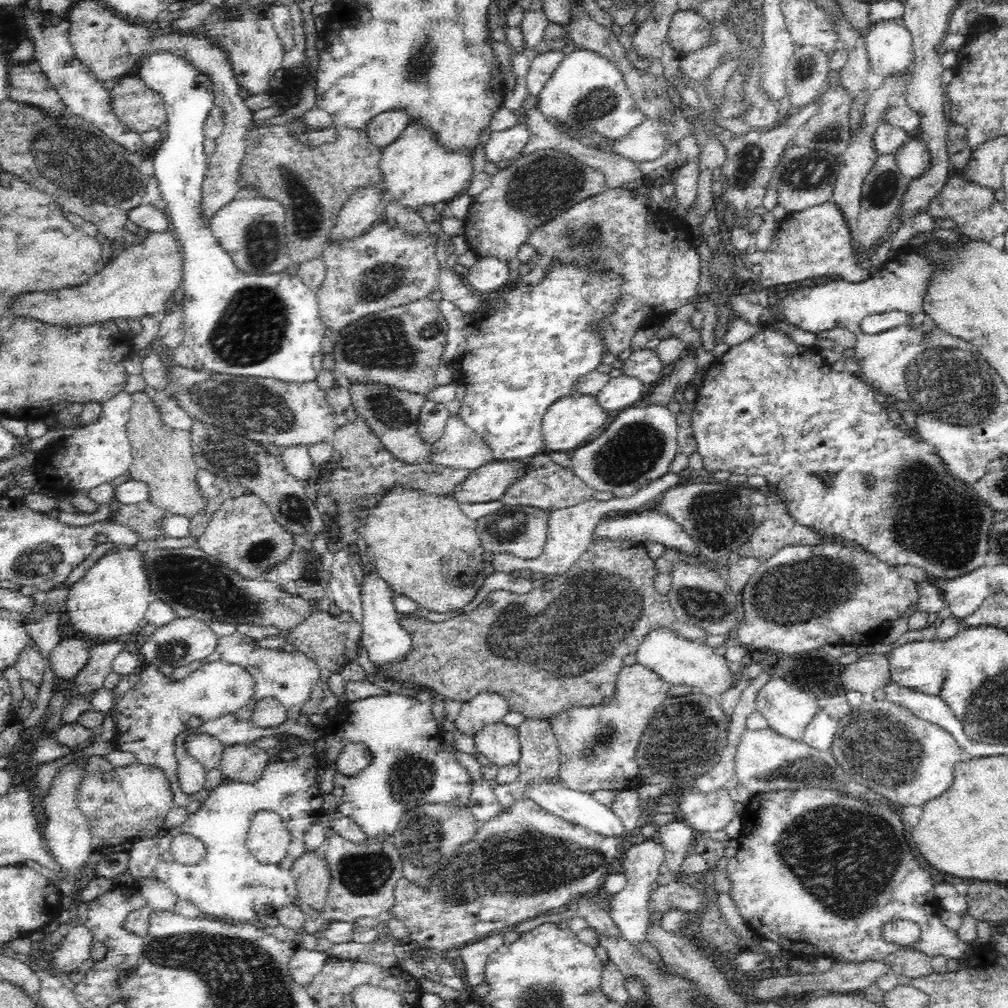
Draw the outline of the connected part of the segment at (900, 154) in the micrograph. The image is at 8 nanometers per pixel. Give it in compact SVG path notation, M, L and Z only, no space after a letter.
M909 139L892 153L900 172L908 179L916 178L929 165L929 152L921 140Z

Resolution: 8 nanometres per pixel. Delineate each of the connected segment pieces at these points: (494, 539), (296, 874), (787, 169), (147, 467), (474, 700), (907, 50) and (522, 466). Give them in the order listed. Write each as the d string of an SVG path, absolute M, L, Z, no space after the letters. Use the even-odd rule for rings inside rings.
M508 506L475 521L476 530L484 551L509 552L522 560L534 560L542 554L550 525L550 512L532 506Z
M306 852L294 862L292 877L296 880L296 899L322 913L327 904L330 871L324 857Z
M788 144L780 157L779 164L775 166L772 173L771 184L777 188L777 200L788 213L797 213L806 210L811 206L818 206L820 203L828 202L833 196L833 186L837 181L837 155L830 154L824 150L806 149L805 146Z
M134 392L132 408L129 408L129 421L126 432L133 457L130 466L131 478L145 482L150 487L150 501L166 509L172 515L186 515L204 508L196 482L199 467L194 461L191 436L188 431L177 431L164 424L160 408L145 392Z
M482 691L461 702L460 716L455 720L459 732L474 736L483 726L500 722L509 711L509 704L504 696Z
M878 19L871 22L864 37L867 44L871 72L884 76L884 78L898 71L910 69L910 72L912 72L915 60L913 38L902 20Z
M527 460L515 462L493 461L468 473L468 476L453 486L450 496L460 504L492 502L499 500L508 485L526 471Z

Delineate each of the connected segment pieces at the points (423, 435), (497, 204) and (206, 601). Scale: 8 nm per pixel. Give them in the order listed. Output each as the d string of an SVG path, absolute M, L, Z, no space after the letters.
M425 401L418 413L418 436L426 443L436 442L436 439L444 432L449 416L450 411L446 404Z
M552 148L537 151L524 156L516 156L508 164L500 166L500 171L493 175L491 185L478 196L474 196L470 212L465 220L465 238L469 250L480 258L497 258L510 262L516 258L518 250L528 244L532 230L546 225L558 214L566 212L572 205L578 204L605 188L605 174L594 170L586 163Z
M198 546L182 548L150 548L141 552L141 565L155 598L168 604L178 618L194 617L211 623L249 623L292 630L313 609L307 600L286 594L275 582L266 578L244 580L223 562Z

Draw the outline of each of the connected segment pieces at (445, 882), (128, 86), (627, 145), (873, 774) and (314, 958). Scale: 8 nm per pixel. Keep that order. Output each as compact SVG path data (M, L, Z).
M518 800L518 802L510 803L508 808L503 808L498 811L494 818L486 820L478 825L476 834L472 836L470 842L464 842L456 852L454 856L451 856L450 862L436 870L434 874L428 874L423 881L413 879L412 877L405 876L397 884L394 890L395 905L394 918L404 922L406 928L409 928L409 934L414 944L417 944L425 951L432 952L444 952L452 948L460 948L464 945L468 945L482 938L493 935L502 931L502 928L506 926L514 926L522 921L530 920L531 918L538 917L539 915L550 914L551 912L560 911L564 906L569 906L573 902L576 902L580 898L589 897L595 895L600 891L602 886L602 880L610 872L612 864L620 854L622 850L621 838L614 838L612 836L601 836L600 834L590 833L586 829L566 822L556 816L549 813L544 813L538 804L532 802L532 800Z
M138 76L122 77L109 86L113 113L130 132L140 135L167 120L165 104Z
M646 120L642 123L630 137L614 144L617 154L636 163L660 158L666 152L669 144L659 132L659 126L656 122Z
M866 698L857 707L850 710L838 721L838 730L831 744L831 752L834 752L836 762L844 768L844 772L858 784L864 784L865 788L881 794L888 802L902 802L901 807L910 805L922 806L924 802L936 798L936 794L942 794L948 790L953 781L955 764L960 761L963 750L956 742L954 735L950 734L938 723L932 723L916 716L908 707L894 703L888 699L877 700Z
M297 949L290 958L289 971L296 983L306 986L329 960L329 954L318 950Z

